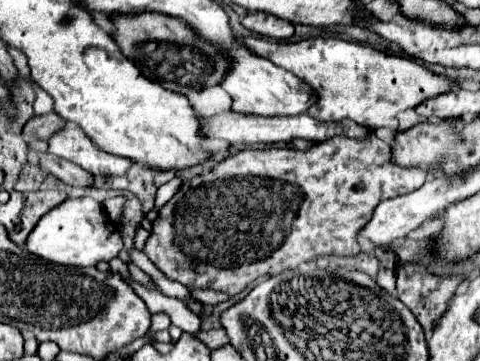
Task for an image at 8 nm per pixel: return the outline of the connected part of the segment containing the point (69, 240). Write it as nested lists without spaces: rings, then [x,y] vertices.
[[[90,196],[66,198],[62,204],[46,212],[36,228],[30,232],[26,246],[30,254],[62,266],[96,266],[100,260],[108,262],[122,250],[118,226],[108,218],[102,204]]]

